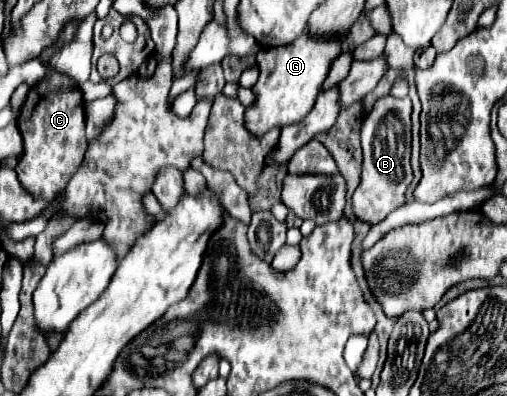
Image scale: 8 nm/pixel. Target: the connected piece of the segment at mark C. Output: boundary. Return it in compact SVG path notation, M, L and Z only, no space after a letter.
M80 20L66 22L58 34L58 40L40 54L40 62L46 68L46 76L34 88L30 88L26 102L22 104L16 120L20 134L24 138L24 154L16 166L16 174L20 184L38 200L52 200L58 196L58 192L66 188L70 176L80 166L88 148L88 142L84 136L84 128L86 128L84 96L78 84L70 76L60 74L48 66L48 60L62 46L74 40L74 34L78 32L80 24L82 24Z

